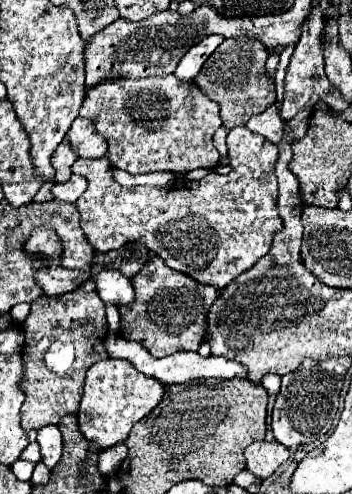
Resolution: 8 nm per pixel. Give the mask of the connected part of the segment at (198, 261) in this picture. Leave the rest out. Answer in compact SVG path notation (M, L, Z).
M234 127L228 133L228 157L232 173L228 175L206 175L200 181L172 181L166 187L132 187L119 185L112 177L114 167L106 157L102 159L78 159L72 165L72 173L84 175L88 181L86 191L78 199L76 207L80 213L80 227L84 237L98 253L120 249L124 243L142 243L152 253L164 259L164 263L180 271L202 285L224 289L240 273L248 271L260 257L270 251L272 235L282 229L282 221L276 211L278 183L274 175L274 163L278 159L278 147L266 137L250 131L248 127Z

